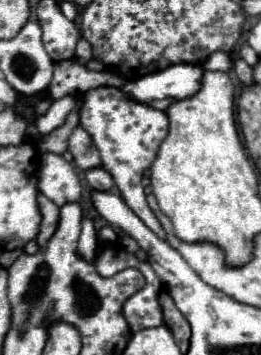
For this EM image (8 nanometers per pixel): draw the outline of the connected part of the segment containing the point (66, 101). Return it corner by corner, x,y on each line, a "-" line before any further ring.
64,96
60,100
54,100
52,106
48,108
48,112
36,120
38,132
42,136
46,136
52,130
56,130
58,126
62,126
66,116
68,116
68,112
74,108
74,104
76,104
76,96

